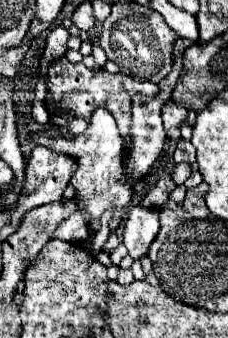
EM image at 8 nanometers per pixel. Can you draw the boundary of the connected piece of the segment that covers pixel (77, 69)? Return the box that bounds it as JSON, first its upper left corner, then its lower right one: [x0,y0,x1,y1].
[47,56,157,144]

